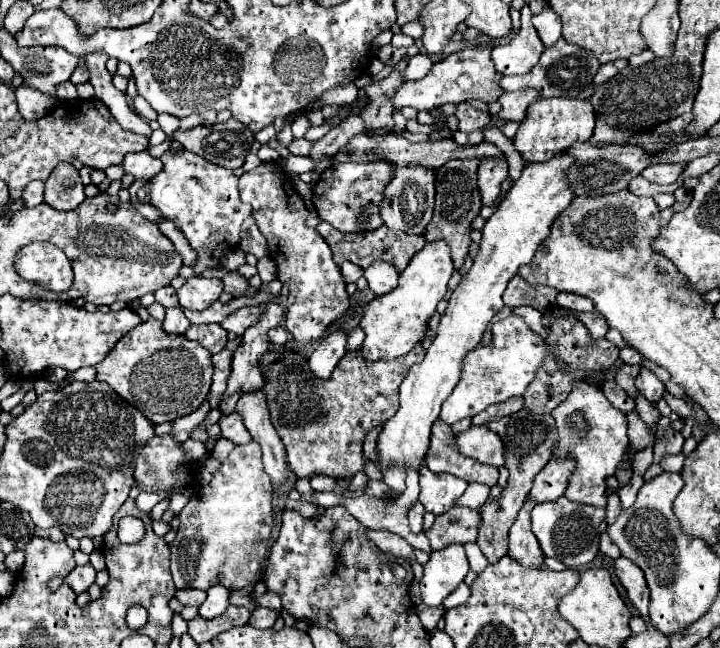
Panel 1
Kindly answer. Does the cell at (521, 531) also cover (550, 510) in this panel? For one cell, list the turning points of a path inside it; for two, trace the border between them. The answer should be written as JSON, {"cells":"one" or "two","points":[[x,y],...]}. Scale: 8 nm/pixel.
{"cells":"two","points":[[536,504],[531,513],[532,530],[545,556]]}

